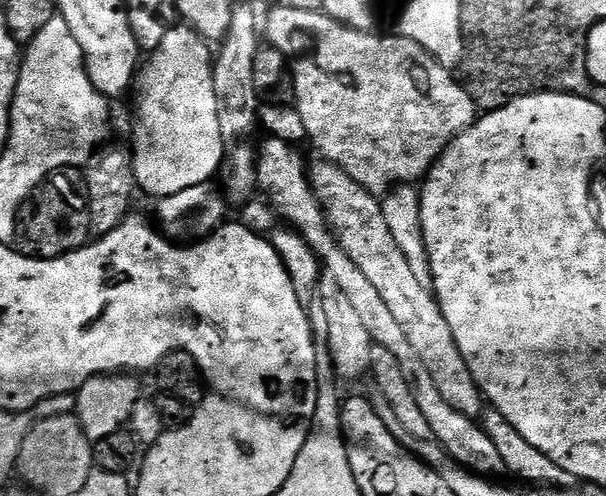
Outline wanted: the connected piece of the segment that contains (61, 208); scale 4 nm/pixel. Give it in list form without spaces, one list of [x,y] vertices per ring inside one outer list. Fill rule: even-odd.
[[[66,171],[54,172],[41,181],[31,192],[30,200],[26,200],[19,209],[17,240],[20,245],[23,243],[21,248],[26,255],[55,260],[59,256],[66,256],[68,252],[76,252],[78,248],[86,248],[92,236],[93,225],[87,197]]]

